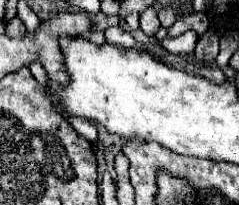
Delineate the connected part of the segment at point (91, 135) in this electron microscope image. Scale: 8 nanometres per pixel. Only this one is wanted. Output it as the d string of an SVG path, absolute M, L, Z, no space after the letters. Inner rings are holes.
M63 115L67 121L70 121L70 125L82 135L82 137L86 137L90 143L92 141L96 141L96 137L98 137L98 133L96 133L96 127L92 125L92 123L88 123L88 121L84 121L84 119L80 119L80 117L70 117L70 115Z

